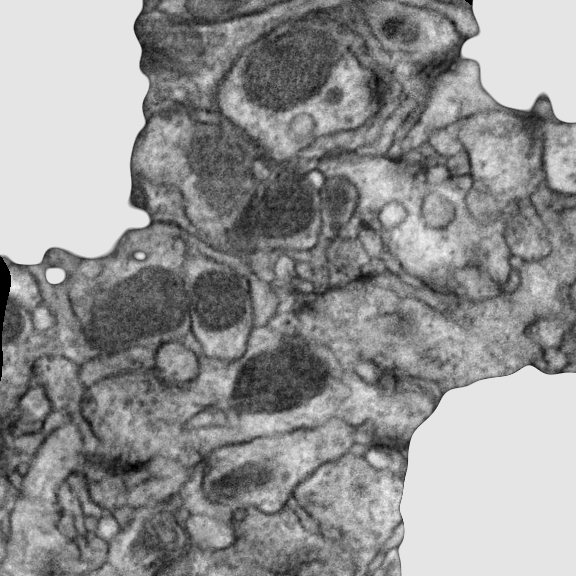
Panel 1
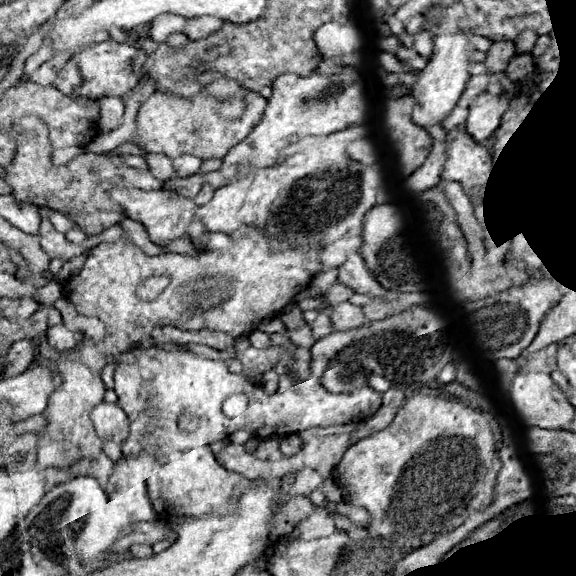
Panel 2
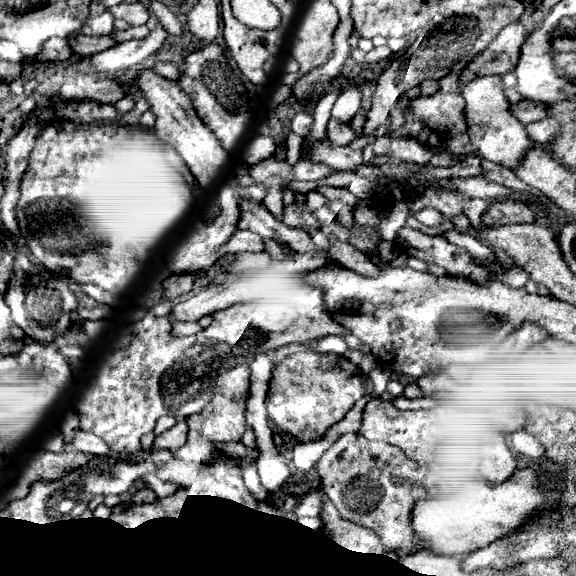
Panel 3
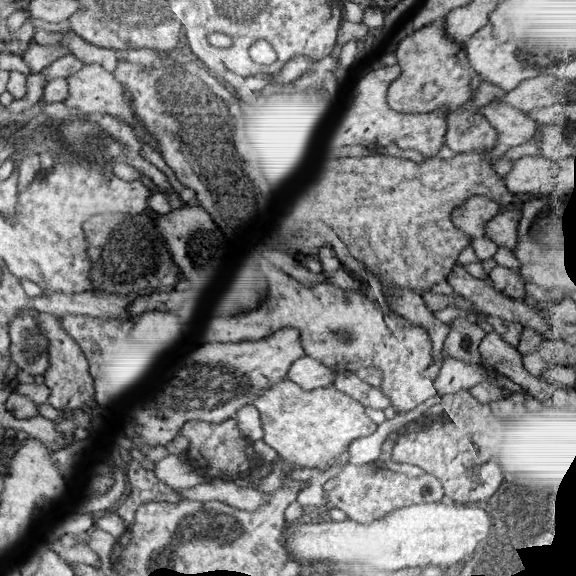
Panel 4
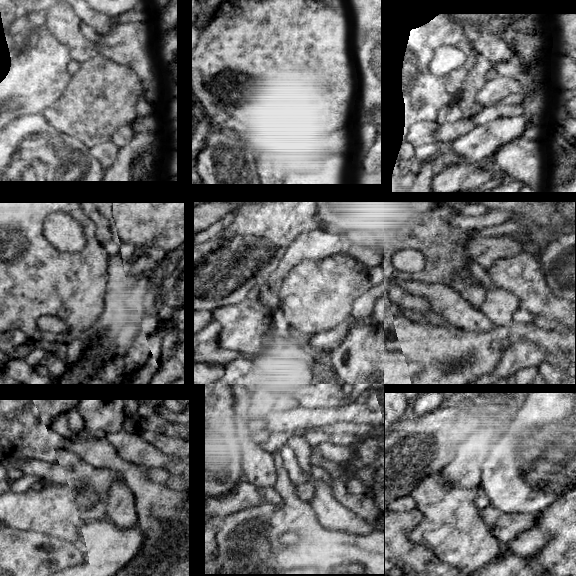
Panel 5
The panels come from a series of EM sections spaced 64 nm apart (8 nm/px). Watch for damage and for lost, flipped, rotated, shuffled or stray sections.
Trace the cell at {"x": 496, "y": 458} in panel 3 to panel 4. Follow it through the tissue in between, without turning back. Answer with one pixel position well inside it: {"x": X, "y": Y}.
{"x": 490, "y": 477}

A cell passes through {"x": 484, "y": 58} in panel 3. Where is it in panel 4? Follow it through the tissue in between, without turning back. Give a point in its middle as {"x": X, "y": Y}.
{"x": 463, "y": 22}

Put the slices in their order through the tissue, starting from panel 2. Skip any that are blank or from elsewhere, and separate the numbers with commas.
2, 1, 4, 5, 3

